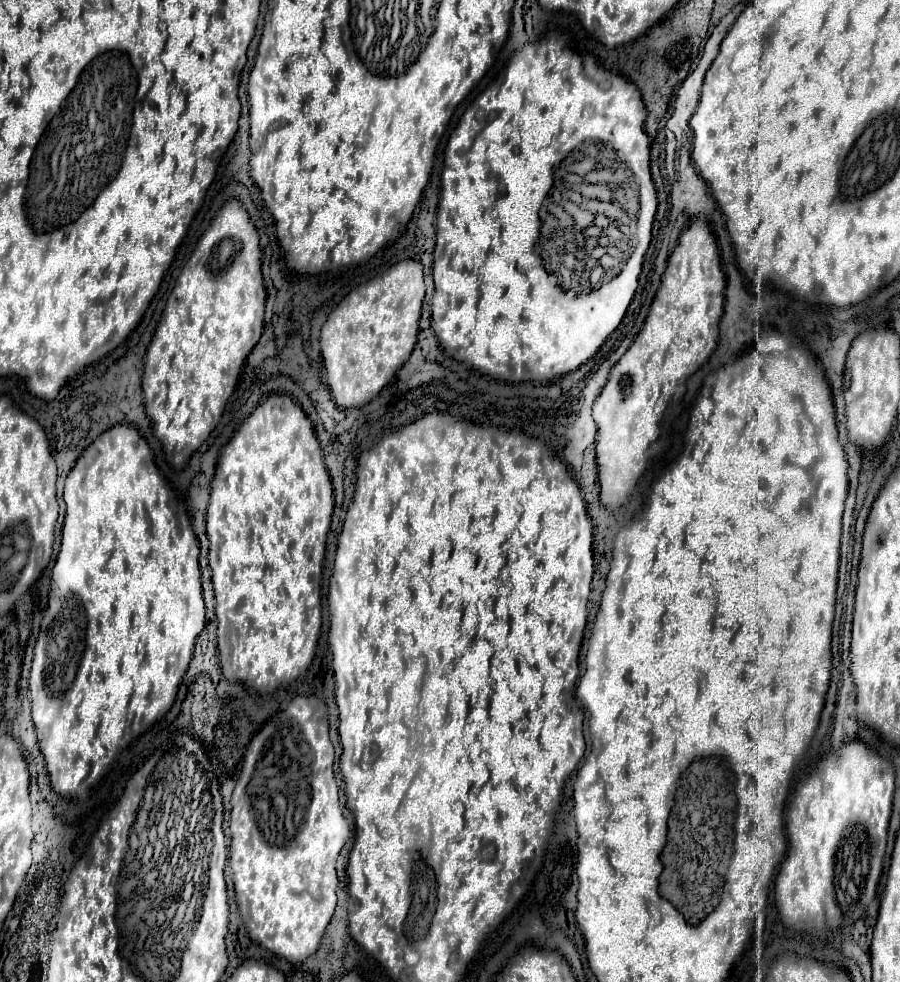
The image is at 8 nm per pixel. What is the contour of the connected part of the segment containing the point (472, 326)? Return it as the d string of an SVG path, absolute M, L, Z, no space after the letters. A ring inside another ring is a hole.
M553 31L533 43L523 45L515 51L509 65L489 87L471 103L463 113L457 129L451 133L443 173L441 173L441 193L437 207L437 243L433 251L433 331L443 349L453 351L455 357L485 375L503 379L509 383L521 381L549 381L575 371L581 363L591 359L603 341L621 323L633 295L637 289L637 279L641 273L643 257L651 243L651 227L657 211L657 191L649 171L649 137L645 135L645 105L641 101L639 89L625 81L623 77L597 65L593 55L581 55L571 49L569 35ZM611 205L615 205L615 221L611 221ZM589 233L611 233L611 245L601 253L595 253L585 245Z

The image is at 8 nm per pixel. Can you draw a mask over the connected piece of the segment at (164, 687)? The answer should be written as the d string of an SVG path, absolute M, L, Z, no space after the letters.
M119 423L107 431L103 431L79 457L71 473L65 481L65 523L63 523L63 539L61 539L61 551L57 555L57 561L51 571L51 591L49 591L49 603L41 619L41 631L35 645L33 655L33 667L29 677L29 689L31 689L31 705L33 705L33 723L35 733L39 739L41 753L45 755L45 763L51 775L51 785L59 795L65 797L83 797L89 793L93 785L99 783L103 773L111 767L115 755L119 749L127 747L129 741L133 741L137 735L147 731L157 719L161 719L173 705L177 687L189 667L193 647L197 637L203 631L205 625L205 603L203 603L203 591L201 591L201 571L199 571L199 543L189 519L189 511L183 499L179 499L165 477L159 473L151 449L145 439L141 439L137 427Z

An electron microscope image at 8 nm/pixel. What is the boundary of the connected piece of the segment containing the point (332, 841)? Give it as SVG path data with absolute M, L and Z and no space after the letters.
M299 695L287 709L273 715L253 735L245 749L241 775L231 797L229 867L235 887L235 903L241 921L253 941L271 953L299 963L313 955L321 943L337 903L337 857L351 833L351 823L339 809L339 793L333 777L333 745L329 741L327 705L319 697Z

